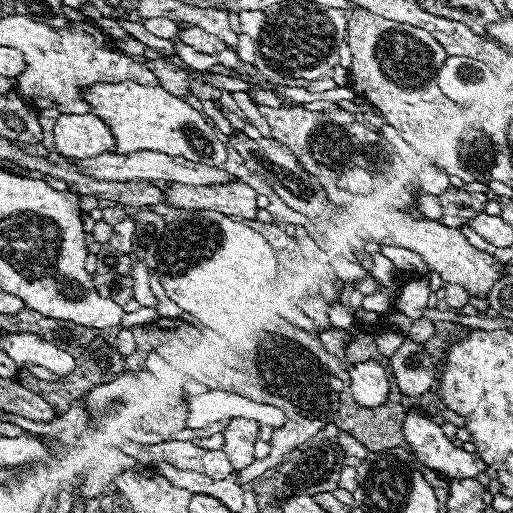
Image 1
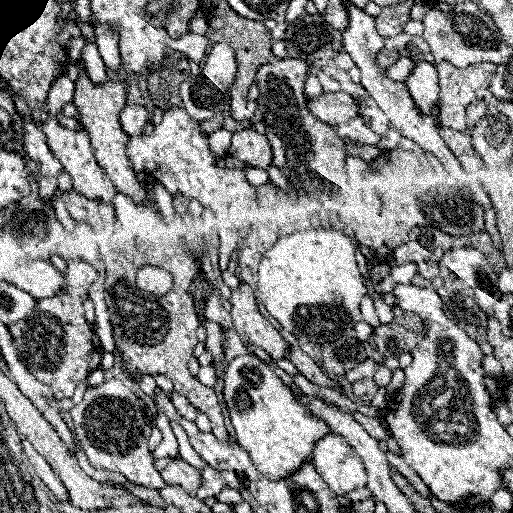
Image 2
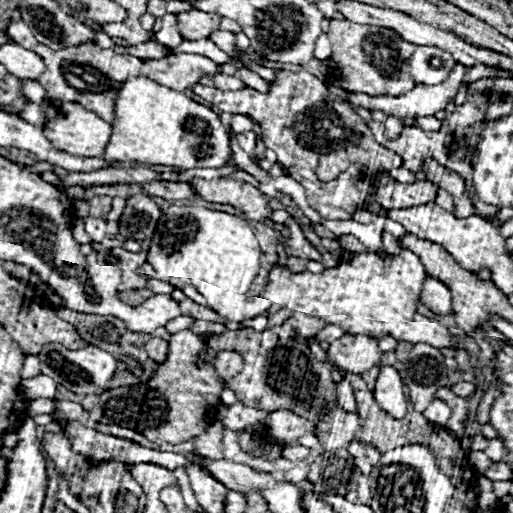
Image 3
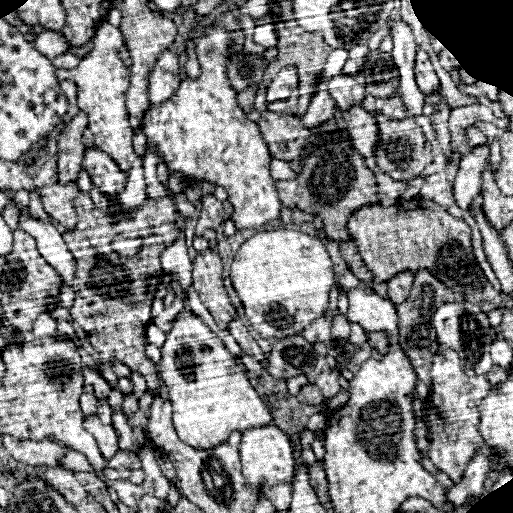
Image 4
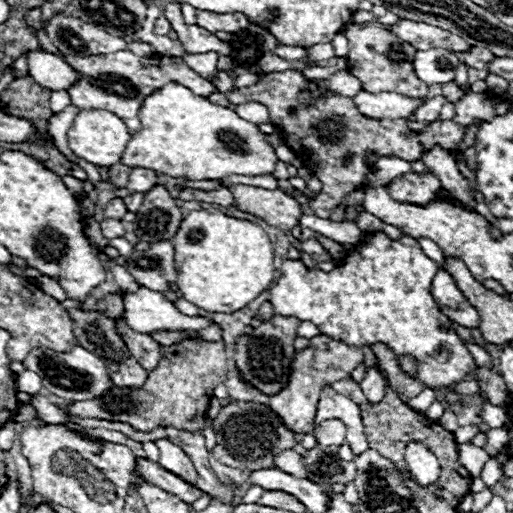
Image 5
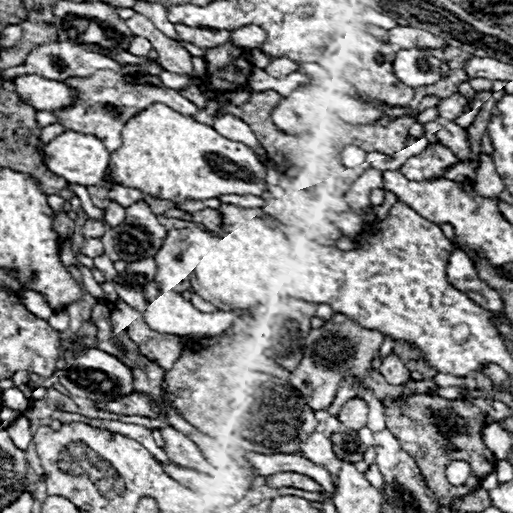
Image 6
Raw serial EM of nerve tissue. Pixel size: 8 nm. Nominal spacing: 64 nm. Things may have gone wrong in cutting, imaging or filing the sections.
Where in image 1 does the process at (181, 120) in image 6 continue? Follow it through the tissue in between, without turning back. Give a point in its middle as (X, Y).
(142, 118)

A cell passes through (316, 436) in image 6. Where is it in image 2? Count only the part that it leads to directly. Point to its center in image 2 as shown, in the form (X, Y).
(329, 83)

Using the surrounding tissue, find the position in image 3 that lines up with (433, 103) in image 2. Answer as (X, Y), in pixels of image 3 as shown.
(195, 493)

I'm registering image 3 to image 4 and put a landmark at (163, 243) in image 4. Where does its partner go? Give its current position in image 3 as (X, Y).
(309, 190)

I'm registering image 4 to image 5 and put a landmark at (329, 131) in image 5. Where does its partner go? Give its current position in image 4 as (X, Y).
(114, 281)

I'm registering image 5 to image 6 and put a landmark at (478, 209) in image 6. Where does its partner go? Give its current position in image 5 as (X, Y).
(459, 228)

